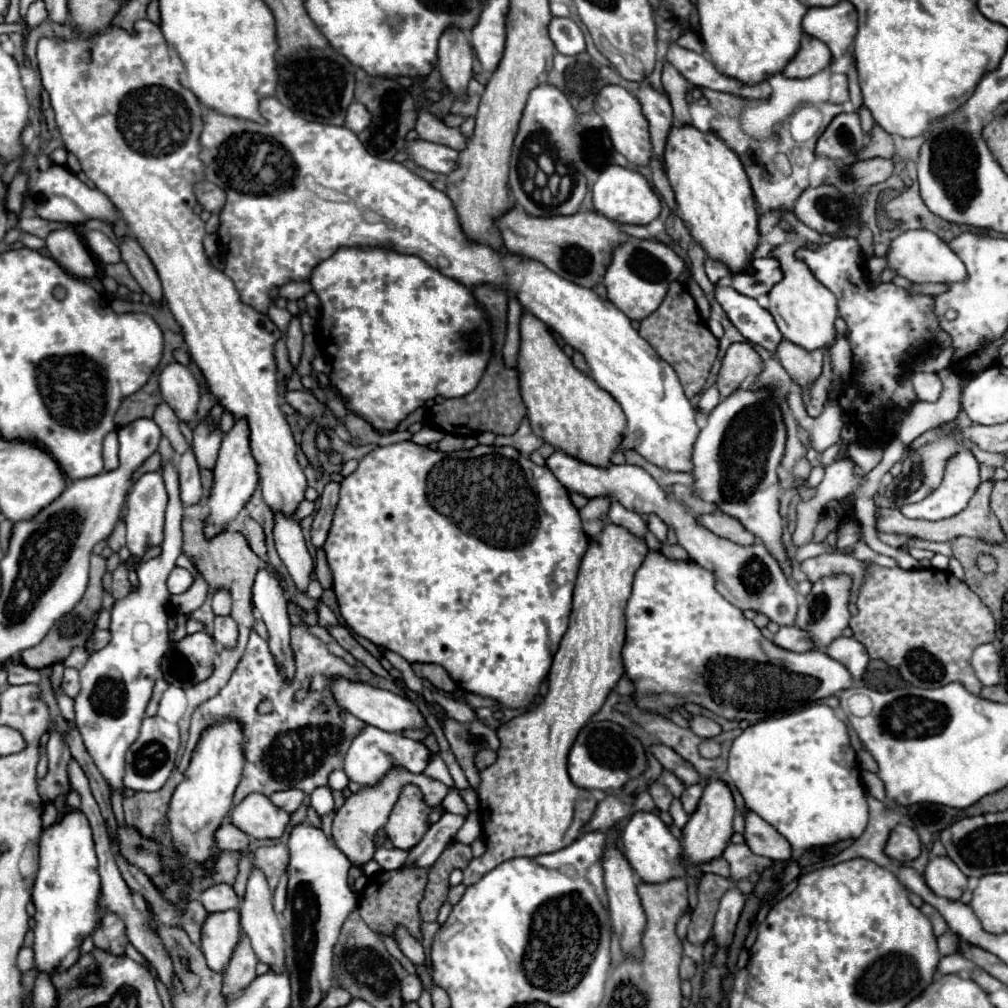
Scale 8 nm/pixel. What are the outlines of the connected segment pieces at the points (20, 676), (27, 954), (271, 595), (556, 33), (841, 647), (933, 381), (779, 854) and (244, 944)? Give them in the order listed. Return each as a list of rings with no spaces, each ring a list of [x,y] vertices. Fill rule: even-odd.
[[[11,661],[5,663],[7,671],[9,671],[9,685],[23,685],[23,683],[39,683],[39,673],[37,669],[29,669],[23,663],[13,665]]]
[[[23,947],[23,949],[19,951],[19,957],[17,957],[17,967],[19,967],[19,971],[21,971],[21,973],[25,973],[25,971],[33,969],[33,949]]]
[[[261,569],[255,577],[253,603],[267,625],[269,649],[273,651],[273,659],[281,675],[285,675],[285,679],[293,679],[295,663],[293,663],[293,651],[289,647],[291,623],[287,617],[287,601],[277,577],[273,577],[265,569]]]
[[[553,17],[549,25],[549,35],[555,43],[555,49],[563,55],[577,55],[585,51],[585,37],[581,27],[573,19]]]
[[[839,637],[835,639],[825,653],[829,657],[833,657],[835,661],[839,661],[841,665],[845,665],[853,677],[853,681],[861,681],[865,667],[869,663],[869,655],[865,651],[865,647],[855,639],[855,637]]]
[[[915,373],[913,389],[919,401],[937,401],[941,395],[941,379],[937,373]]]
[[[749,811],[745,815],[745,833],[743,835],[745,835],[749,849],[757,855],[769,857],[773,861],[787,861],[791,857],[789,841],[753,811]]]
[[[241,933],[241,941],[227,965],[227,971],[223,975],[223,997],[231,997],[237,991],[245,989],[257,975],[255,975],[257,957],[253,955],[253,949],[249,945],[249,939],[245,933]]]

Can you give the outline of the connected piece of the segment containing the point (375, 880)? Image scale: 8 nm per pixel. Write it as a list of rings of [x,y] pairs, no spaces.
[[[403,865],[395,871],[377,871],[369,877],[365,889],[359,893],[359,915],[363,921],[377,931],[379,935],[393,935],[397,927],[405,927],[417,941],[421,935],[421,917],[419,917],[419,901],[423,899],[423,889],[427,885],[427,867]]]

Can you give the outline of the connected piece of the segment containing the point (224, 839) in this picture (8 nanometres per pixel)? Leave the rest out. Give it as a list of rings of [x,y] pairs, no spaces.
[[[223,823],[221,829],[215,835],[217,845],[221,851],[247,851],[249,847],[249,835],[245,835],[239,827],[235,827],[233,823]]]

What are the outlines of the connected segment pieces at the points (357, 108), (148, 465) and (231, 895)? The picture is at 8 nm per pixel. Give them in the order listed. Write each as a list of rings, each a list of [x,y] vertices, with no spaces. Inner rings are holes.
[[[353,101],[347,109],[347,121],[345,125],[353,131],[353,133],[361,133],[365,127],[369,127],[371,123],[371,113],[369,109],[363,105],[363,103],[357,103]]]
[[[153,453],[153,455],[133,473],[133,483],[135,483],[143,473],[147,473],[147,471],[159,471],[159,467],[161,467],[161,455],[159,455],[159,453]]]
[[[213,885],[207,891],[203,891],[199,895],[199,901],[203,903],[203,907],[207,909],[207,913],[219,913],[219,911],[229,911],[229,909],[237,909],[239,899],[233,891],[231,885]]]

